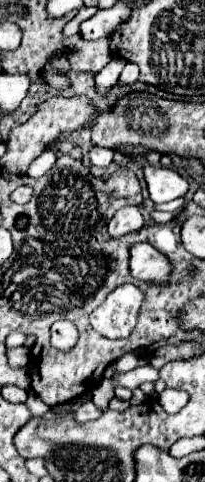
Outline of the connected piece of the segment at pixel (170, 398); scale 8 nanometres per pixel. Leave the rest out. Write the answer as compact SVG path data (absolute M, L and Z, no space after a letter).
M165 388L165 390L161 392L161 402L159 402L159 404L165 408L165 412L168 414L176 414L186 406L188 401L189 395L185 394L185 391Z

